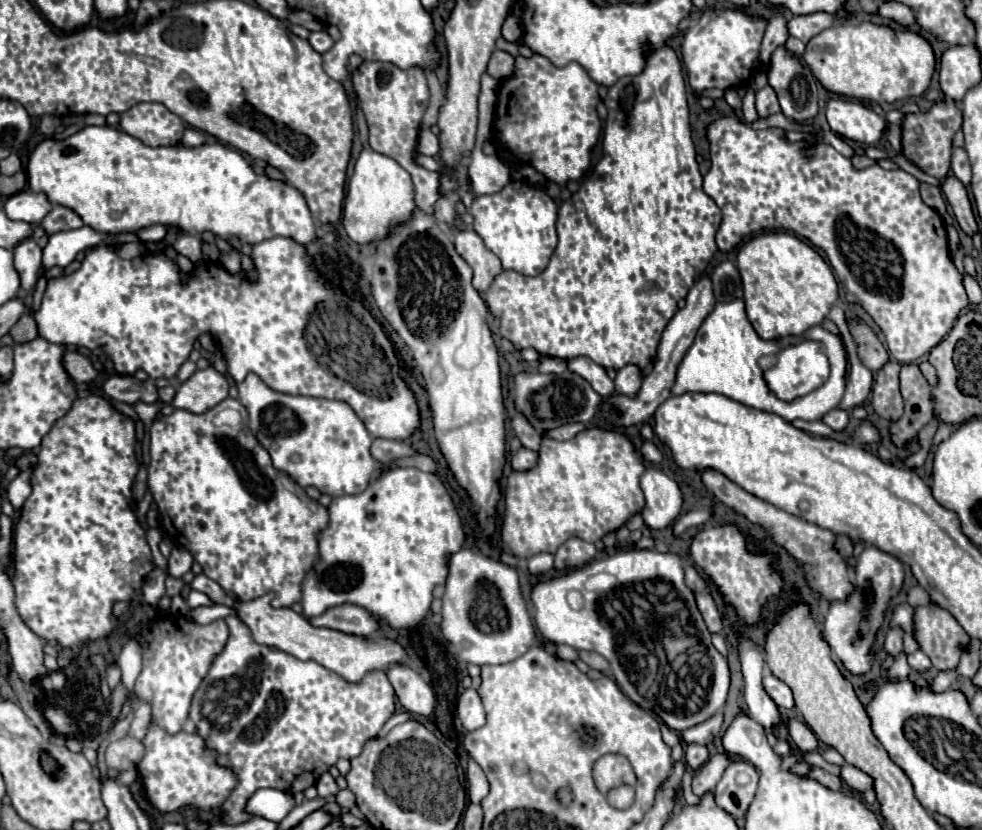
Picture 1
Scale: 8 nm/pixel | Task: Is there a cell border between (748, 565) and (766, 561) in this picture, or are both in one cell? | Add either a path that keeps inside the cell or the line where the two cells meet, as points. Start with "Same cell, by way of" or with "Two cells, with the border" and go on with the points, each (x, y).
Same cell, by way of (757, 565)

